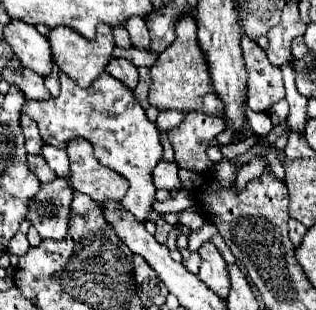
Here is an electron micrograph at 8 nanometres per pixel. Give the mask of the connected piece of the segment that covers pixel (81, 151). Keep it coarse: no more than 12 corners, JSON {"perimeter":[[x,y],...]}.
{"perimeter":[[87,139],[67,145],[71,187],[105,205],[121,201],[125,177],[101,165]]}

